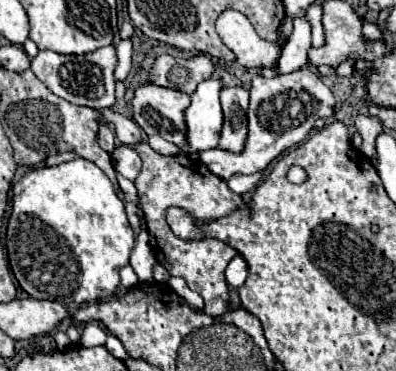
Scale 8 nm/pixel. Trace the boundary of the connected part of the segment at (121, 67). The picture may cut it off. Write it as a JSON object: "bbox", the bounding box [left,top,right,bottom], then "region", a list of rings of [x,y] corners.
{"bbox":[115,39,133,81],"region":[[[131,39],[121,41],[119,45],[115,45],[117,49],[117,67],[115,67],[115,81],[125,81],[129,69],[131,69],[131,55],[133,55],[133,47],[131,47]]]}

